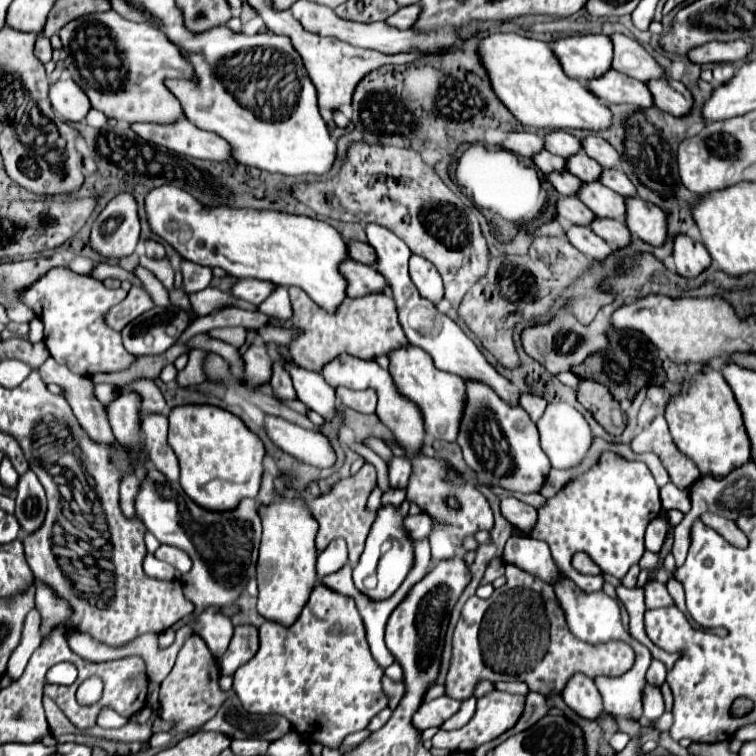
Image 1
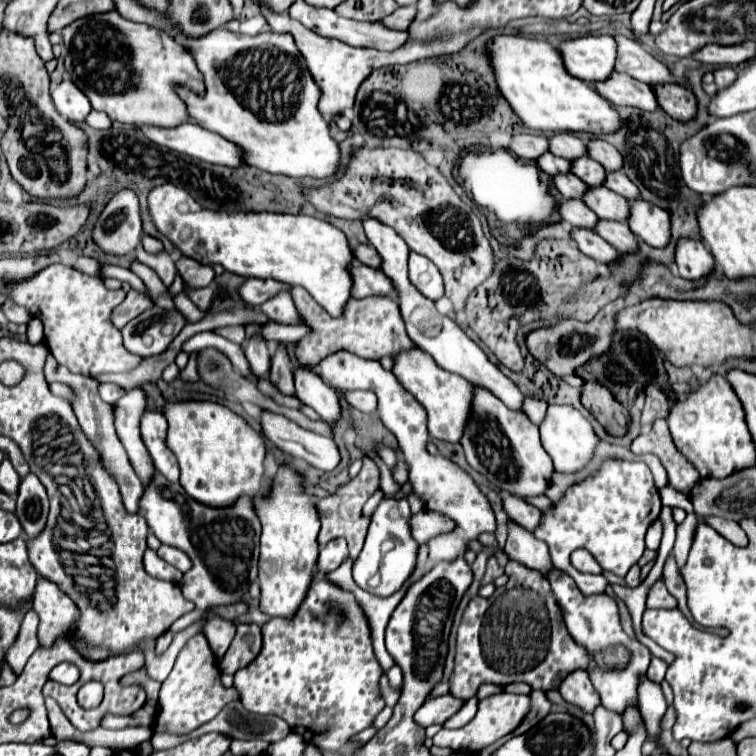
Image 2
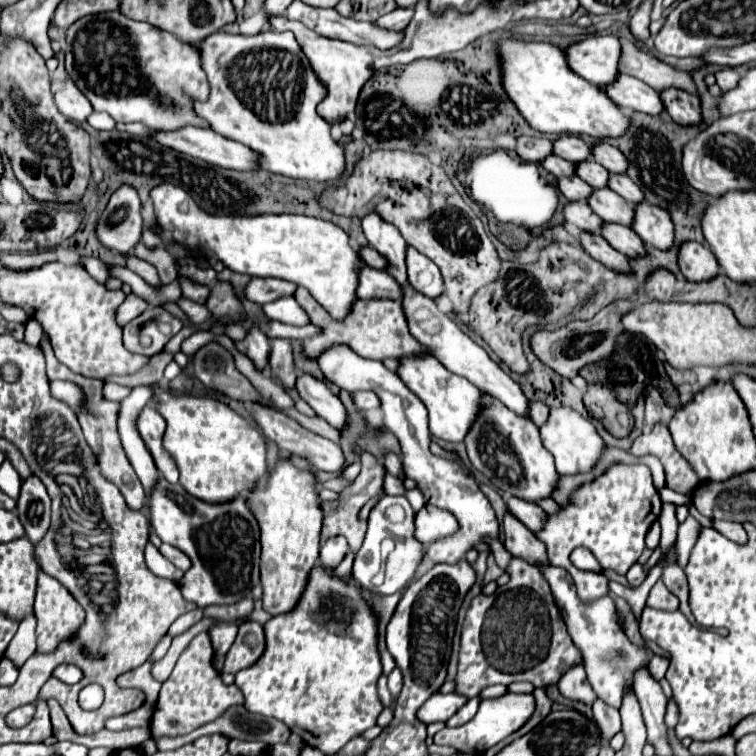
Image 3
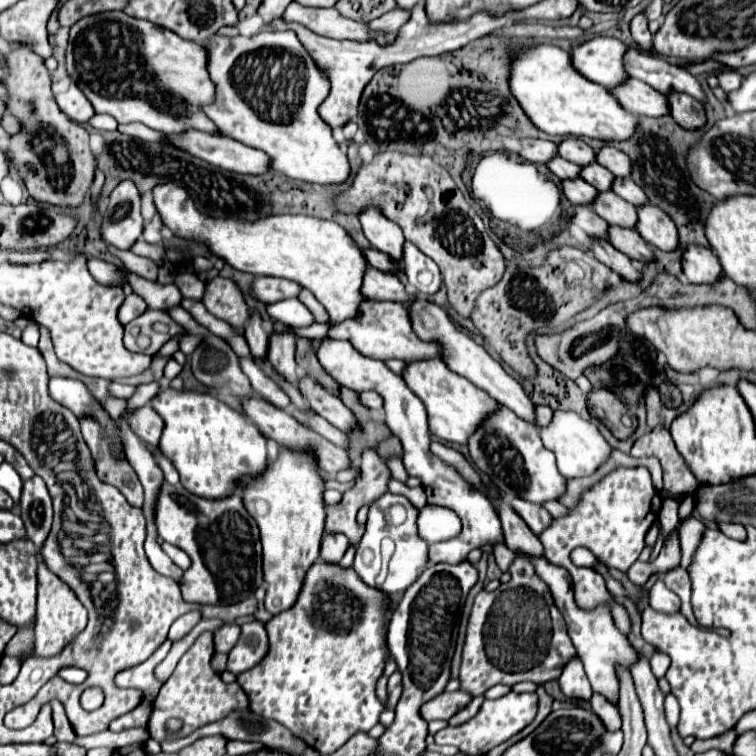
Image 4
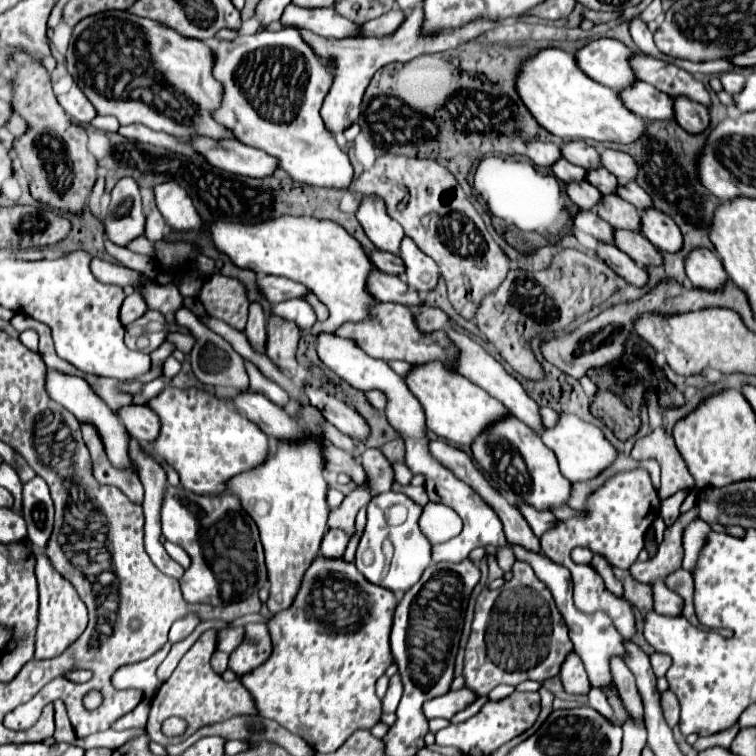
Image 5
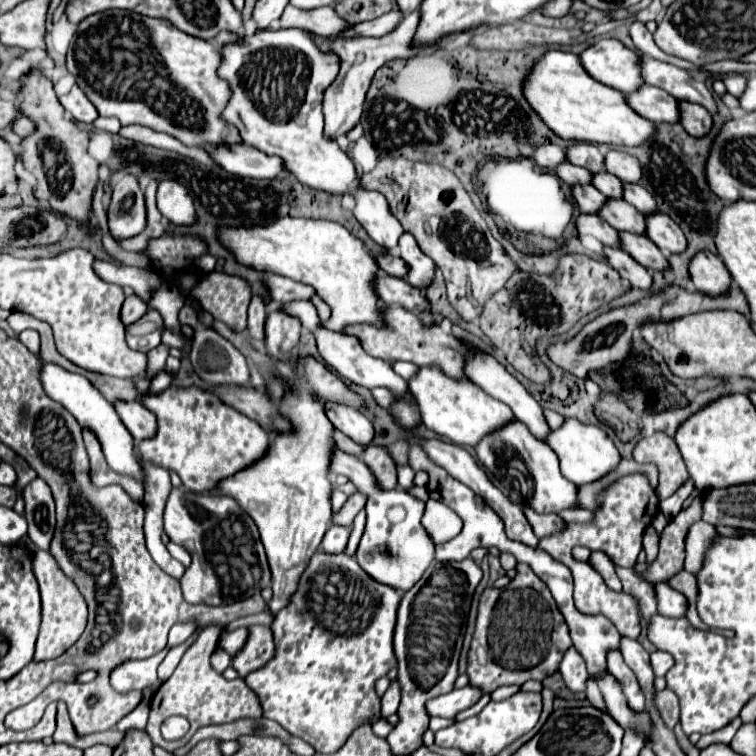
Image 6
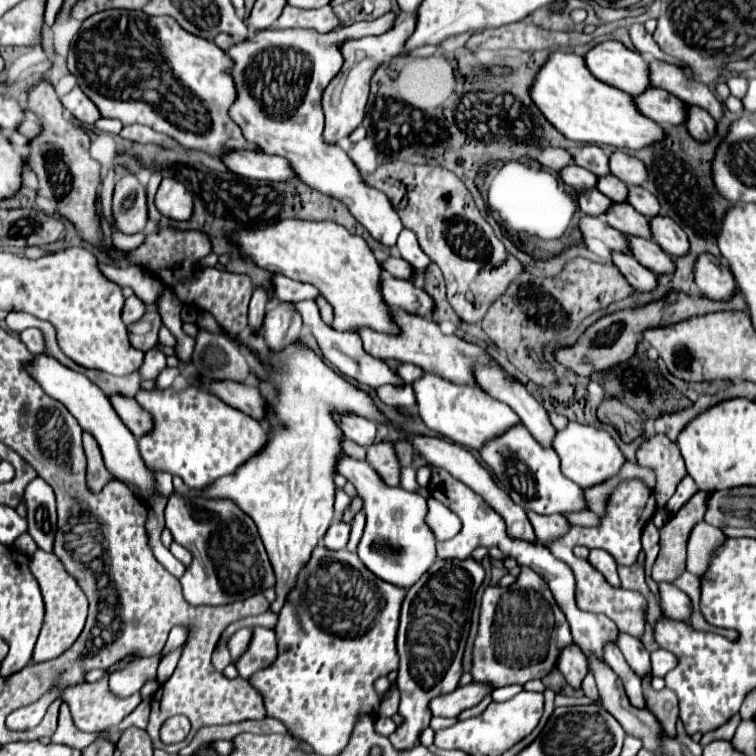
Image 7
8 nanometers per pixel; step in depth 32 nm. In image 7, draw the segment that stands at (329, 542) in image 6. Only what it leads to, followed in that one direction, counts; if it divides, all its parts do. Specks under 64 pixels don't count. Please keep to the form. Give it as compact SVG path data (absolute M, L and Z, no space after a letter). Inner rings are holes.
M334 520L324 536L324 546L330 550L340 550L346 546L350 536L350 524L342 524L342 520Z

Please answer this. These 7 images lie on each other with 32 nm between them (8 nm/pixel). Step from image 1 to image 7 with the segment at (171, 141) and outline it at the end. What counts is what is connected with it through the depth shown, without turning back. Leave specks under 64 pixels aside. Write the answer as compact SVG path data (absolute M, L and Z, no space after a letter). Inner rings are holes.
M238 150L230 152L222 160L232 172L244 176L244 178L254 178L254 180L270 180L270 182L286 182L296 178L294 170L290 168L286 158L280 156L270 156L264 152L248 152L248 150Z

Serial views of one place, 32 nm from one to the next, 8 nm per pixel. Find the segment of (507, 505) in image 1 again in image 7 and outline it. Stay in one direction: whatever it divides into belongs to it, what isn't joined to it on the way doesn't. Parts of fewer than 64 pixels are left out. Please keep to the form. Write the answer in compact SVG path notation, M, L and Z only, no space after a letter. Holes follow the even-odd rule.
M528 510L528 518L530 518L530 522L534 526L534 532L536 532L536 538L540 542L556 540L558 536L564 536L568 532L568 528L572 528L572 524L562 514L542 516L542 514L536 514L536 512Z

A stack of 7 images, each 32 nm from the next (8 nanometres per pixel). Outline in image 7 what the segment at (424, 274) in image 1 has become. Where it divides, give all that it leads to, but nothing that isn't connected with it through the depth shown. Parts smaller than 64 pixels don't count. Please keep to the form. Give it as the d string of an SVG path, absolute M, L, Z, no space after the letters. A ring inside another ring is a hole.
M404 228L404 230L400 232L400 236L398 236L396 248L398 248L400 256L402 256L406 262L410 262L412 268L414 268L414 278L412 278L412 282L420 282L422 276L424 276L426 266L430 264L430 258L422 252L422 248L420 248L414 232L410 232L410 230Z

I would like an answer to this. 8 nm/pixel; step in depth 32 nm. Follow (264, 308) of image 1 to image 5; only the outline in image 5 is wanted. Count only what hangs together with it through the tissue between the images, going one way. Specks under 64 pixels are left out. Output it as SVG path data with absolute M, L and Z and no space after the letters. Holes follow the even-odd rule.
M286 300L286 302L280 302L272 308L272 312L280 318L286 318L286 320L294 320L300 328L306 328L310 330L314 324L316 324L316 316L314 316L314 310L310 308L310 304L306 304L306 300Z

